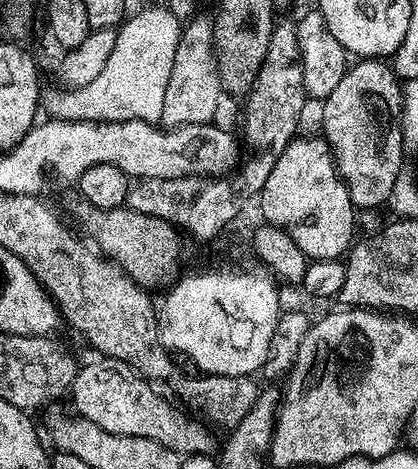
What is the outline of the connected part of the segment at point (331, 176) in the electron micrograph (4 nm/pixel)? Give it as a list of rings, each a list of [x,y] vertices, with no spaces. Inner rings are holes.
[[[295,138],[280,153],[260,193],[261,219],[284,230],[310,260],[336,260],[345,257],[355,243],[356,209],[334,164],[330,147],[325,139],[317,139]]]

